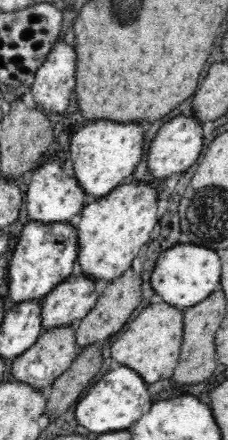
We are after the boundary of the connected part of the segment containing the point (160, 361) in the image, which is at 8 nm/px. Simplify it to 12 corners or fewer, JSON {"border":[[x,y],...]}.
{"border":[[149,304],[110,347],[145,383],[171,378],[183,311]]}

